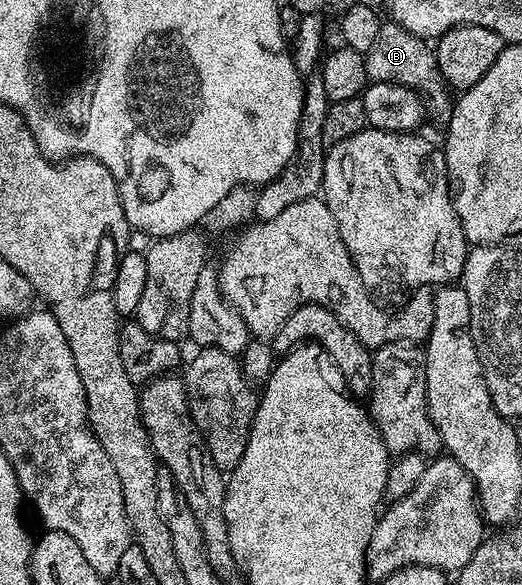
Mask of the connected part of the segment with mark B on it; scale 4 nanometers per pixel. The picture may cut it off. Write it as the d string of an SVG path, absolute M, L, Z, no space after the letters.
M390 19L380 27L380 35L376 35L376 43L372 43L372 47L364 56L366 75L371 82L395 81L398 85L413 89L424 98L429 116L431 113L439 123L449 121L452 97L449 97L451 94L442 80L442 74L438 71L434 50L423 38L417 37L412 31L400 27Z

